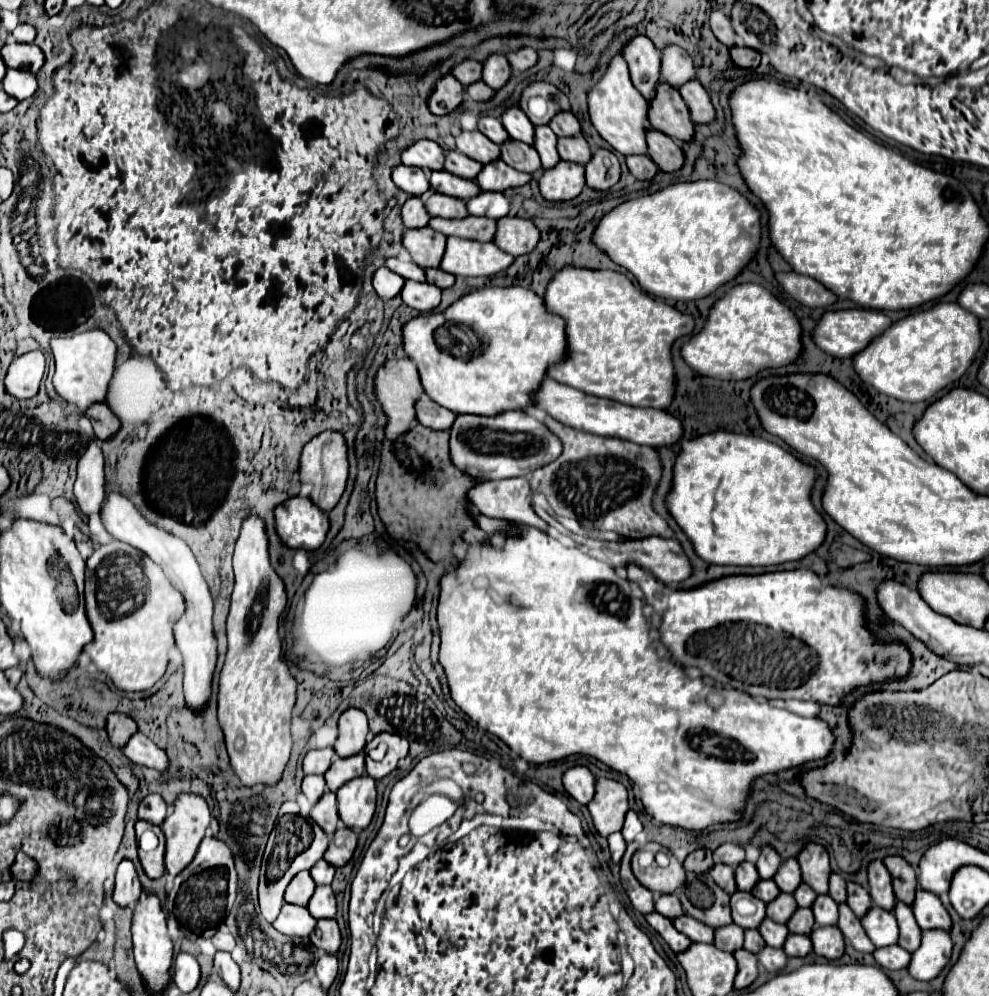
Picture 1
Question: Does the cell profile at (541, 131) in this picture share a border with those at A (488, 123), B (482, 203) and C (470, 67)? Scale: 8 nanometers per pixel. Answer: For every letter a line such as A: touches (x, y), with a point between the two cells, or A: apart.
A: apart
B: apart
C: apart

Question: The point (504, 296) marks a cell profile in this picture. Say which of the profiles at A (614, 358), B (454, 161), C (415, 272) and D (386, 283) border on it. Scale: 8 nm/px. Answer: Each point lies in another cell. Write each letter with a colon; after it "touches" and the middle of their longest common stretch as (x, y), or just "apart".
A: touches (563, 332)
B: apart
C: apart
D: apart

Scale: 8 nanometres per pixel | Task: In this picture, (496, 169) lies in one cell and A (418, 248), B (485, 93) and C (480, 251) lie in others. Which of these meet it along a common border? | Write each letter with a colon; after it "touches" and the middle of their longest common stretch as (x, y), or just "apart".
A: apart
B: apart
C: apart

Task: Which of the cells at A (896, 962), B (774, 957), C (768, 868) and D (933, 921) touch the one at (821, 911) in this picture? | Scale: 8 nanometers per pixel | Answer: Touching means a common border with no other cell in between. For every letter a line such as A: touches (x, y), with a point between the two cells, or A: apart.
A: apart
B: apart
C: apart
D: apart

